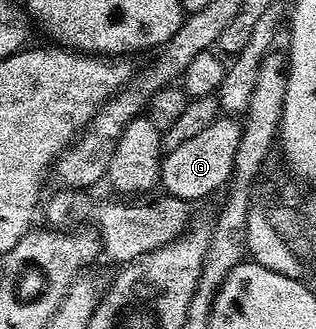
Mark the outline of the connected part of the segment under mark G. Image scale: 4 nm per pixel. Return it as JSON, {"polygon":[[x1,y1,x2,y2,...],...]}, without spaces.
{"polygon":[[218,116,211,128,203,128,191,140,179,144,179,148,168,151,161,160,160,189,168,197,181,198,193,204,196,198,205,198,224,187,232,179,235,164,235,148,239,148,241,122,233,116]]}

